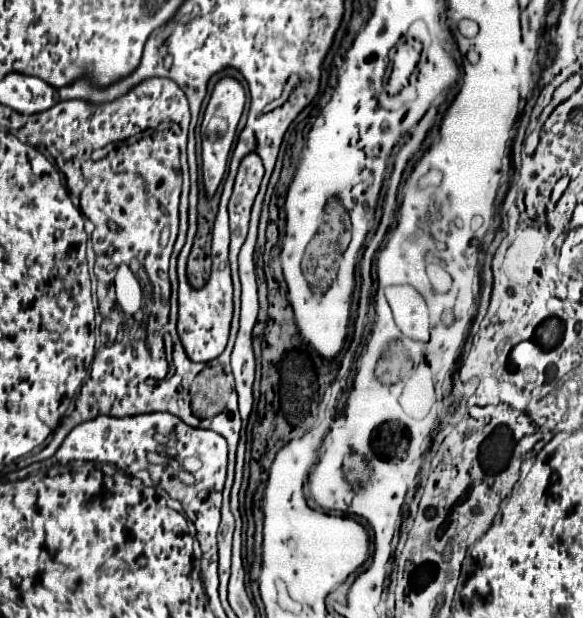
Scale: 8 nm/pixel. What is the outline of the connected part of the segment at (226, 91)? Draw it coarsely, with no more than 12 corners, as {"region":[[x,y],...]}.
{"region":[[235,77],[215,83],[201,123],[205,197],[225,173],[245,105]]}

